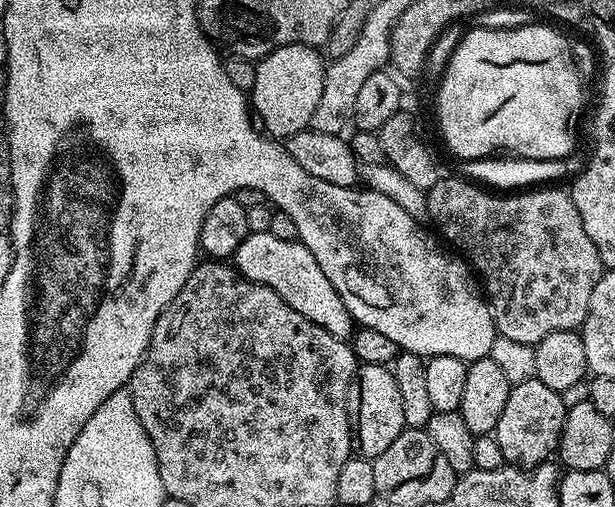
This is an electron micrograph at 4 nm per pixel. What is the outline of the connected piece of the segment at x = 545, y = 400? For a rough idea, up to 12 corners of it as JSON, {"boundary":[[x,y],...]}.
{"boundary":[[541,380],[513,383],[494,433],[525,470],[560,447],[566,400]]}

